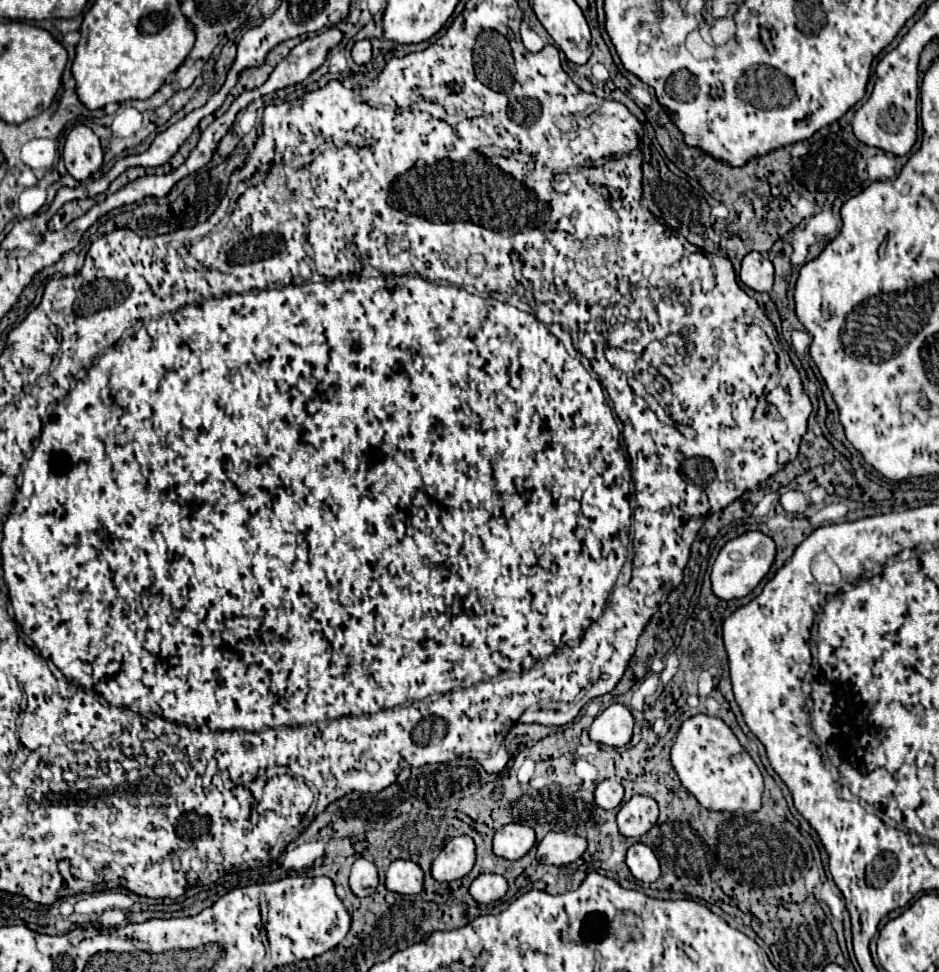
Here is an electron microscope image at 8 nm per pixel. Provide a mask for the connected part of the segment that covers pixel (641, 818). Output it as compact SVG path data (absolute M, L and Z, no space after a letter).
M633 796L617 812L617 828L623 836L643 836L657 822L657 802L649 796Z

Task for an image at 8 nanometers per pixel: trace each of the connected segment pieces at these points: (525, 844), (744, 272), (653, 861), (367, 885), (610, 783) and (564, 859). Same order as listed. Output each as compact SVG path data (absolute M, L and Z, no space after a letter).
M505 824L501 830L495 832L493 838L493 852L495 856L507 860L519 860L525 856L535 844L535 832L523 824Z
M751 252L741 264L741 282L757 292L771 292L775 282L775 270L771 260L759 252Z
M633 844L627 850L627 866L631 874L641 882L655 882L661 876L659 860L653 854L653 850L645 844Z
M359 856L351 868L351 876L349 876L349 886L351 886L351 892L359 898L363 896L369 896L375 892L377 888L377 868L371 860Z
M607 778L595 788L595 804L605 810L617 808L621 800L623 800L623 786L617 780Z
M549 832L537 846L537 860L541 864L563 866L563 864L575 862L585 852L585 848L587 844L581 836Z

